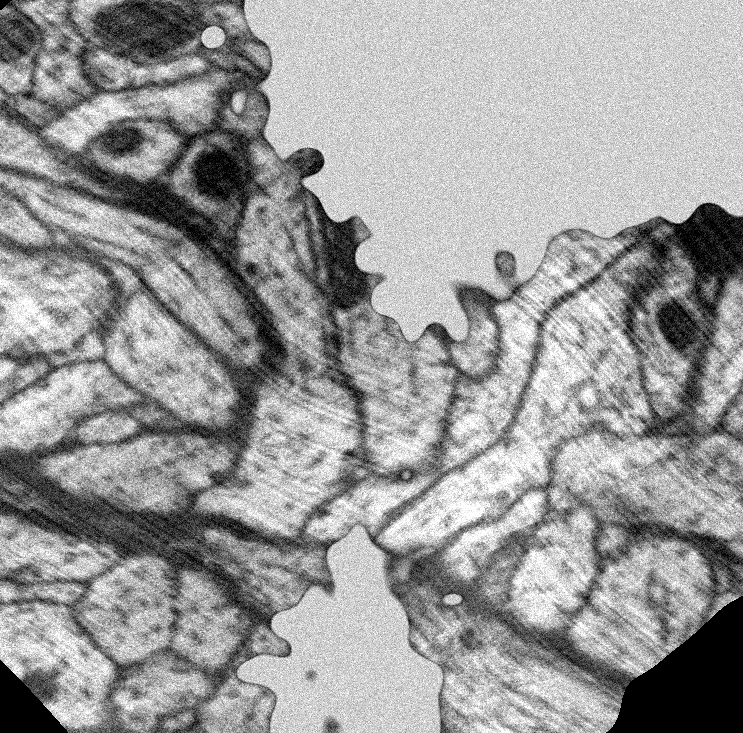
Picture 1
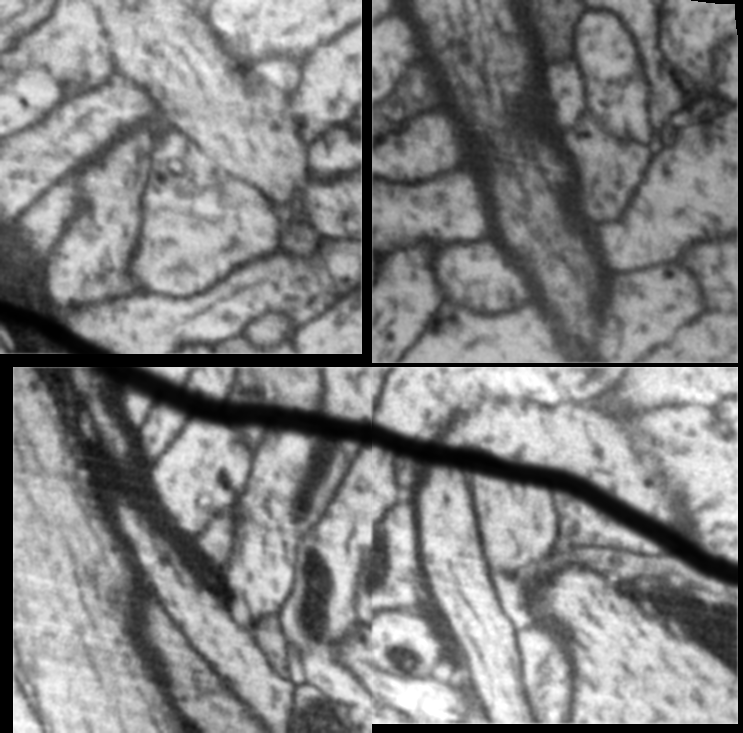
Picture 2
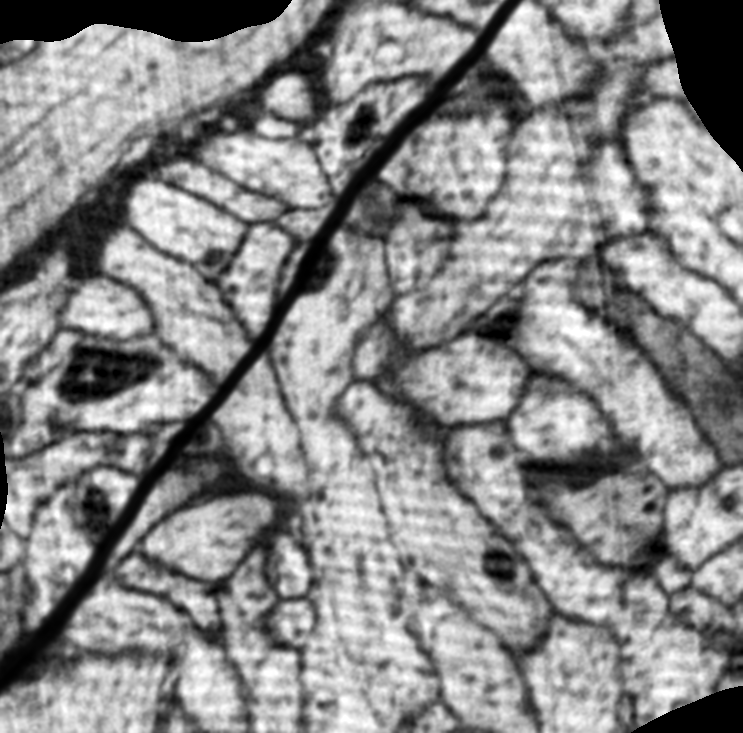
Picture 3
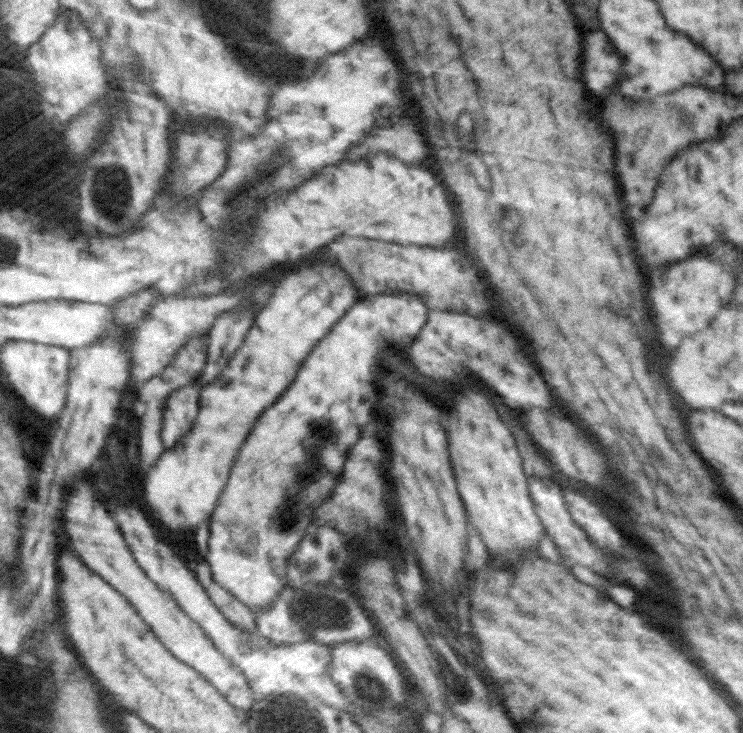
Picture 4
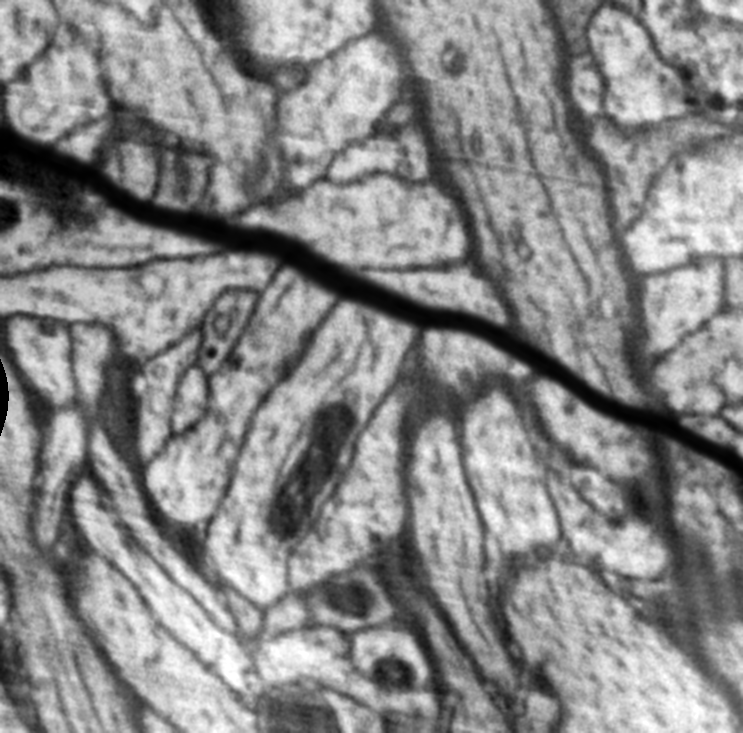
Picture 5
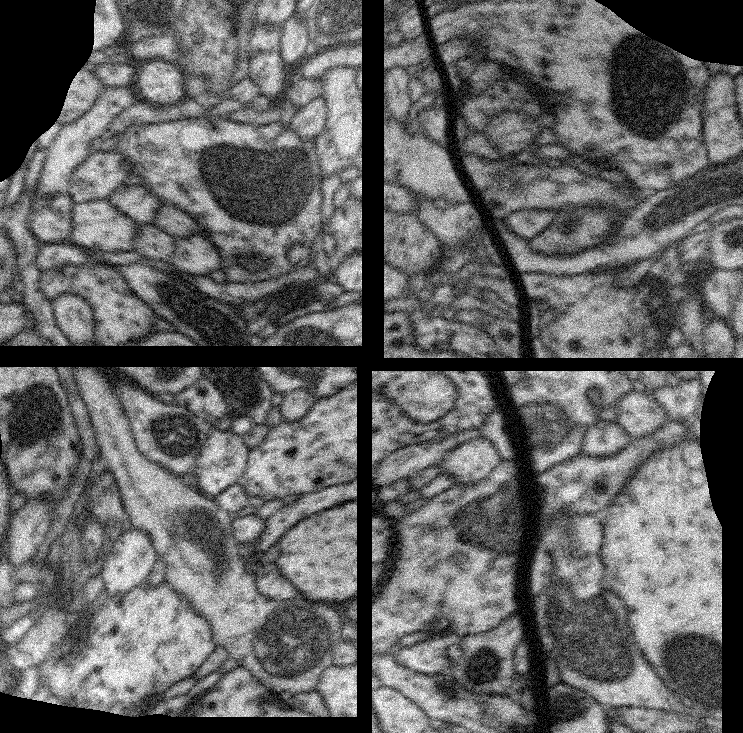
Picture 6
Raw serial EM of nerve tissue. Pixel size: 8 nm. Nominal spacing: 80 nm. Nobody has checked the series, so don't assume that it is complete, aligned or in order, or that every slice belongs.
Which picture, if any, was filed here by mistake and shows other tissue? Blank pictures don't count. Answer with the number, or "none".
6

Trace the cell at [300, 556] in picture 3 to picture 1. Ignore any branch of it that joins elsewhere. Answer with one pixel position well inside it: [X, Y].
[117, 426]

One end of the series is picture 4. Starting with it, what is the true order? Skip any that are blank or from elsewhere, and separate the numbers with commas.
4, 5, 1, 2, 3

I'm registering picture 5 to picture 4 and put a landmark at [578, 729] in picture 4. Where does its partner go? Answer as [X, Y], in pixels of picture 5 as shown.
[585, 720]

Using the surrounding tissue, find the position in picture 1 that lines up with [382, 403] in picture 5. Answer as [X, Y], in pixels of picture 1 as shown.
[331, 337]

